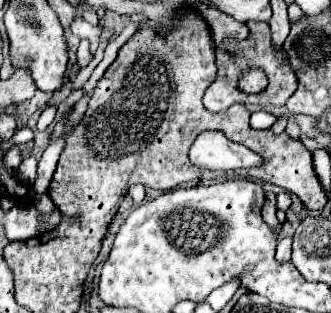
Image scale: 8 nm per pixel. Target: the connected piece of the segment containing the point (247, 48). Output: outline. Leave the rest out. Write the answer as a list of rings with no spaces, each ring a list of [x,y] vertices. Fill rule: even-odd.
[[[246,23],[250,29],[250,37],[244,41],[226,41],[218,45],[216,49],[216,65],[218,65],[218,77],[214,85],[204,95],[204,105],[208,111],[222,111],[228,109],[234,103],[244,105],[256,105],[262,109],[270,107],[284,107],[290,95],[296,91],[296,75],[290,65],[284,63],[286,53],[276,53],[270,45],[270,29],[266,23]],[[248,69],[262,69],[268,77],[268,87],[260,93],[244,93],[238,89],[238,83],[242,79],[242,73]]]

